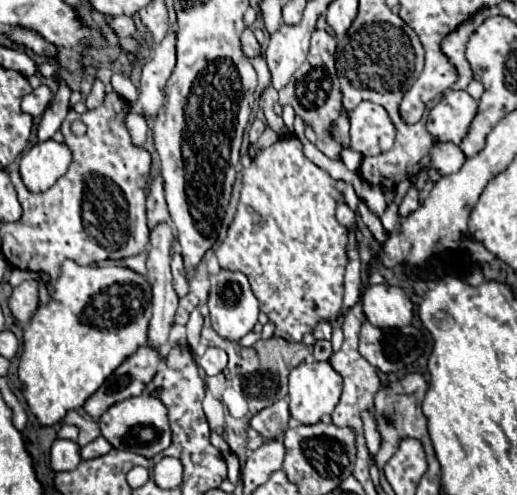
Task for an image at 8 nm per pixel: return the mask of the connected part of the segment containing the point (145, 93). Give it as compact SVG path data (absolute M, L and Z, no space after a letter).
M169 31L167 37L155 45L151 59L143 65L139 99L131 103L131 109L143 113L147 119L153 119L163 103L163 87L175 65L175 41L175 31Z

